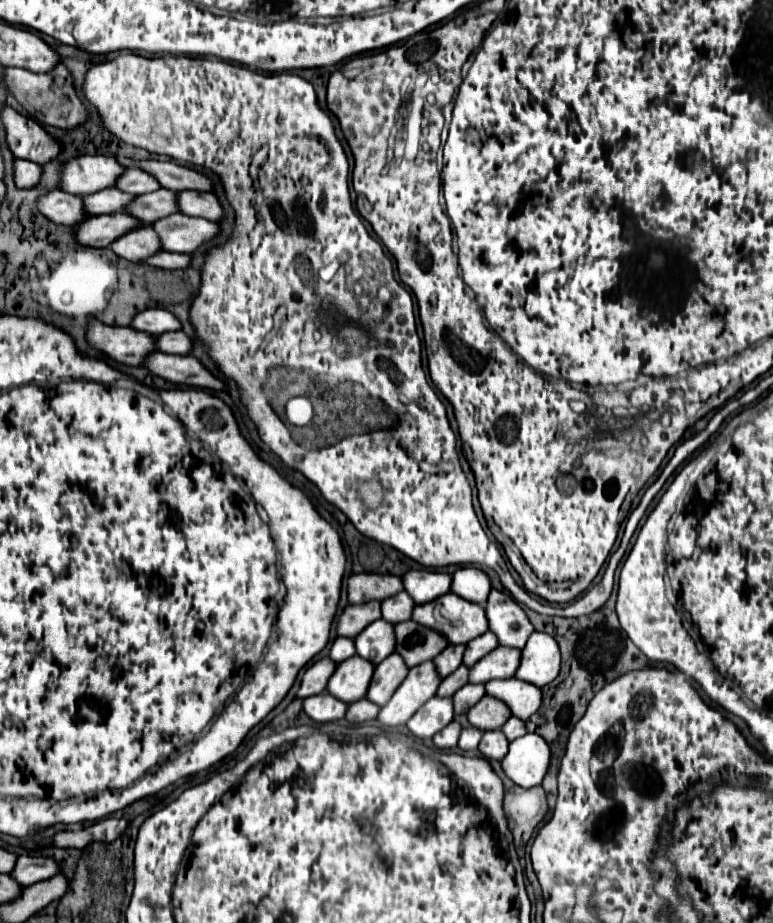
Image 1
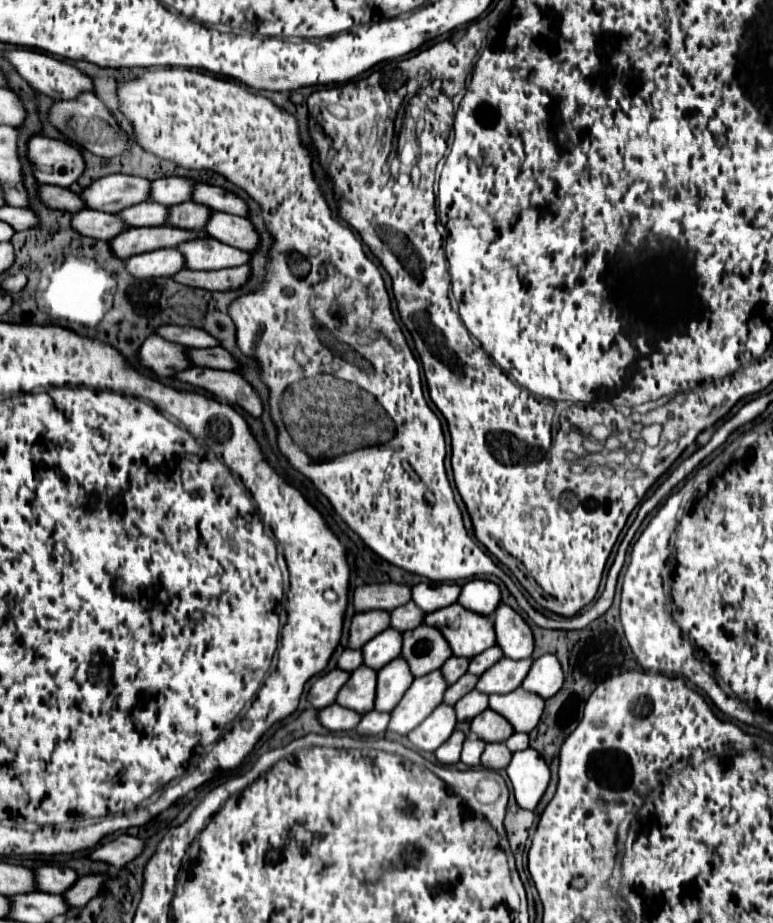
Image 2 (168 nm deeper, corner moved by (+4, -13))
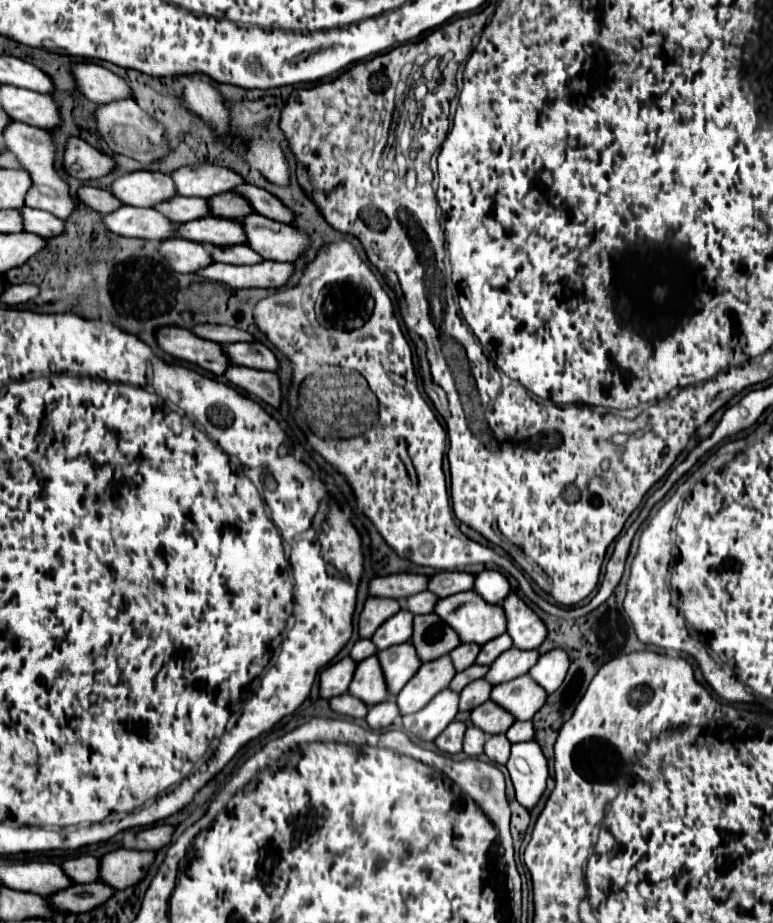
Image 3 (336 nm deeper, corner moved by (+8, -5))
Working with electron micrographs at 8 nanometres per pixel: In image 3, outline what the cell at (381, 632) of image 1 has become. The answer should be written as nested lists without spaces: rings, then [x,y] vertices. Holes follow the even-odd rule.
[[[400,610],[398,614],[394,614],[392,618],[388,618],[372,636],[372,642],[376,646],[376,650],[386,650],[394,644],[402,644],[408,642],[412,636],[412,614]]]

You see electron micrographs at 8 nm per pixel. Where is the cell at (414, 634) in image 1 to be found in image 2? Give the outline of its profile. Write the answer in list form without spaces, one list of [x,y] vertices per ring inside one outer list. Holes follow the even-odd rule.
[[[422,624],[414,630],[404,632],[402,656],[414,676],[424,676],[432,670],[442,668],[442,664],[452,656],[452,648],[448,652],[448,642],[440,630]]]

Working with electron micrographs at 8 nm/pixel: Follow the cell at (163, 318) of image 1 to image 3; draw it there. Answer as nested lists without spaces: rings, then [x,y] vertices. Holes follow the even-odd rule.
[[[200,324],[194,326],[190,330],[192,334],[196,334],[198,338],[206,338],[218,344],[230,344],[230,342],[248,342],[254,340],[248,332],[238,330],[238,328],[230,328],[230,326],[214,326],[214,324]]]

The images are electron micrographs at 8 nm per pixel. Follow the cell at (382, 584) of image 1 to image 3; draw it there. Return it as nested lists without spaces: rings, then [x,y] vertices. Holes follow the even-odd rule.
[[[390,574],[382,578],[372,578],[368,584],[368,596],[374,598],[408,598],[426,590],[428,576],[420,574]]]

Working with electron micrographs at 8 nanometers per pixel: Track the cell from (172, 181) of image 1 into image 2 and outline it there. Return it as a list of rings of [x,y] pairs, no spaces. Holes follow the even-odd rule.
[[[196,184],[194,202],[206,204],[208,208],[218,210],[218,212],[228,212],[228,214],[236,214],[236,216],[248,216],[246,202],[240,196],[236,196],[236,194],[232,194],[232,192],[224,190],[224,188],[218,188],[218,186]]]

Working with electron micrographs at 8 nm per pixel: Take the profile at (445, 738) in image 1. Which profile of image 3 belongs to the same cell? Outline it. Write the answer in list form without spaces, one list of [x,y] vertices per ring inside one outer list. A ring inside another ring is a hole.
[[[450,722],[448,728],[444,730],[444,734],[440,734],[436,738],[436,746],[440,752],[446,752],[446,754],[458,754],[462,750],[462,736],[464,736],[464,722]]]

